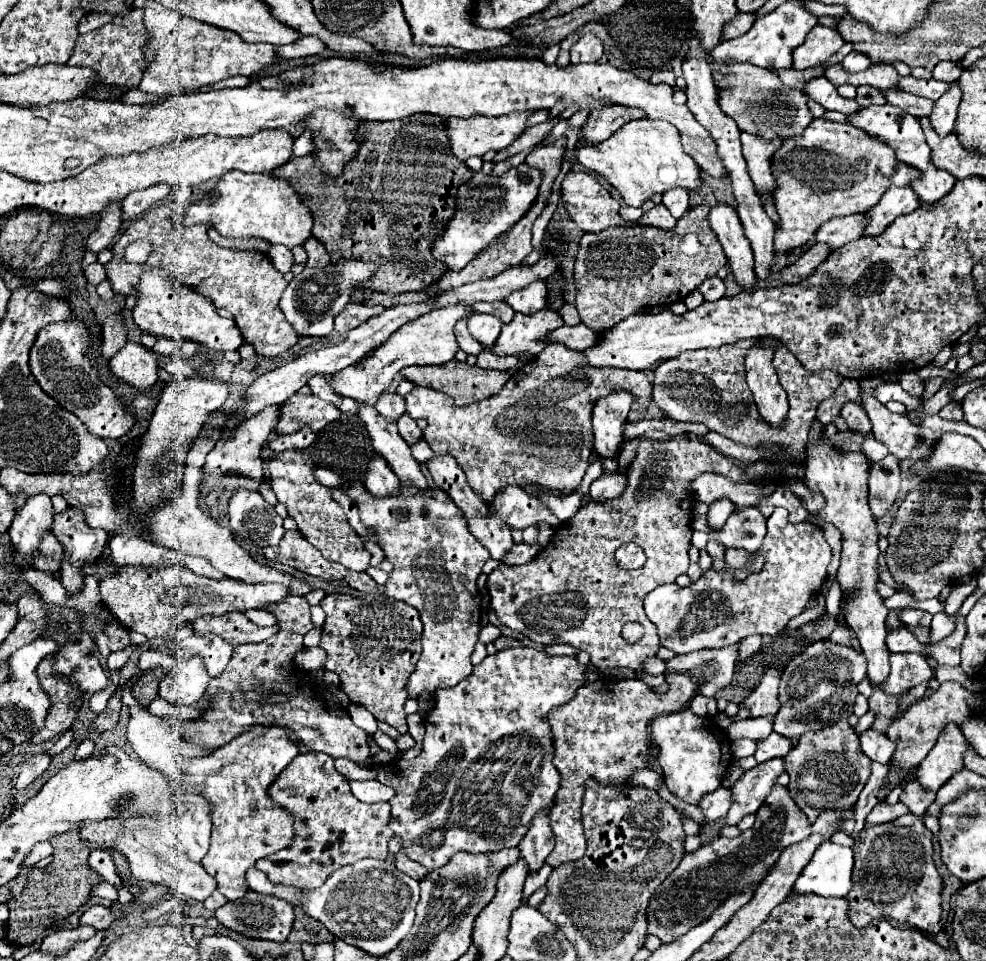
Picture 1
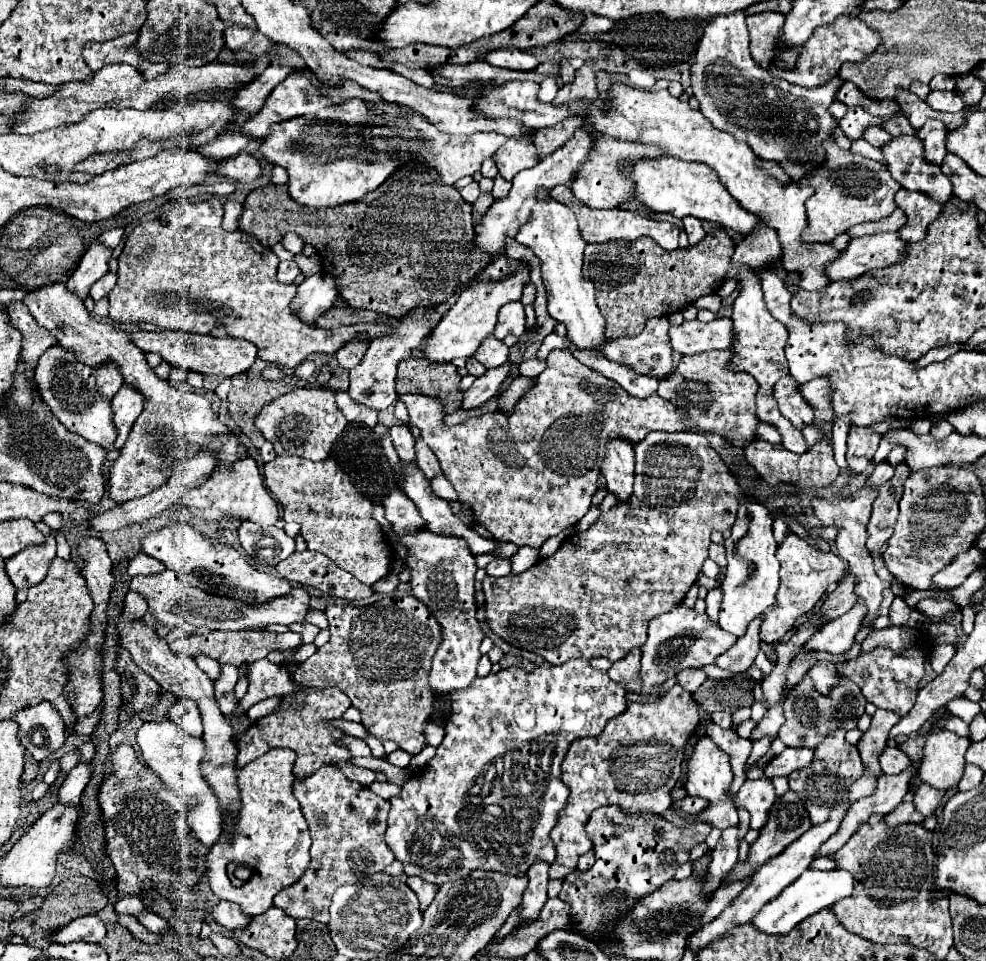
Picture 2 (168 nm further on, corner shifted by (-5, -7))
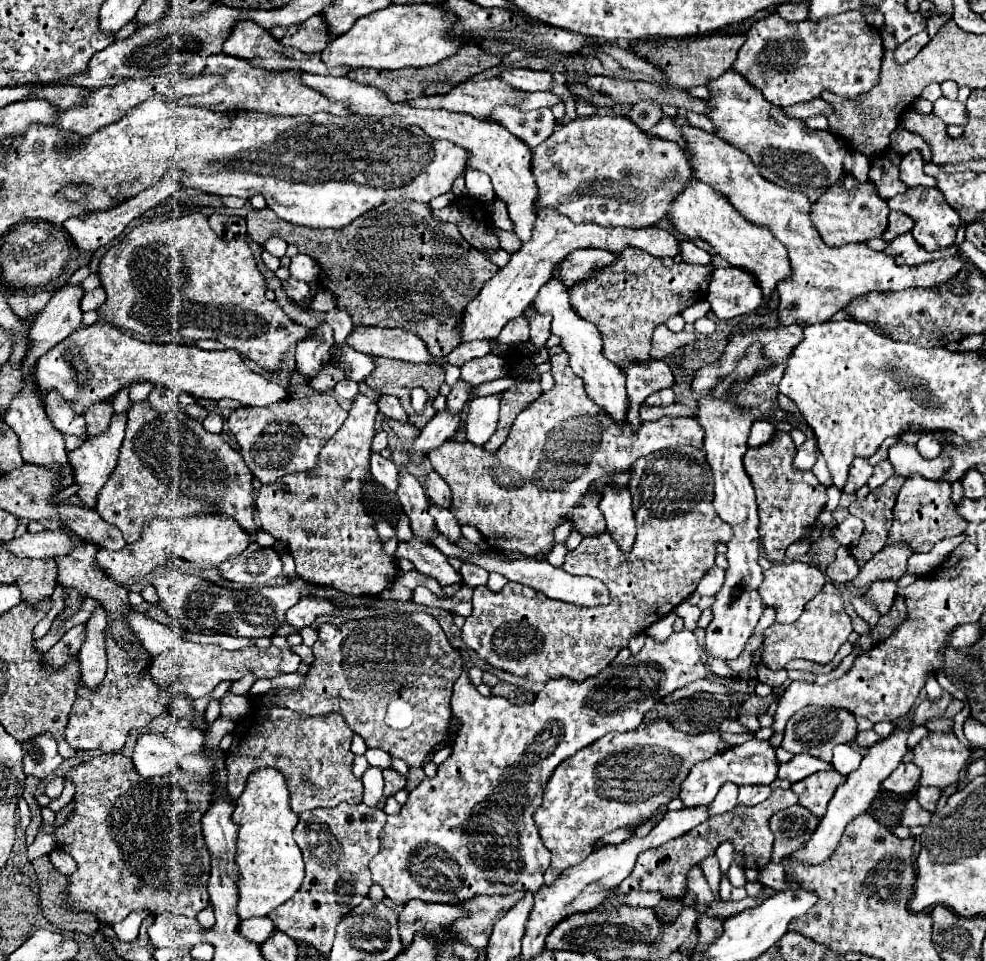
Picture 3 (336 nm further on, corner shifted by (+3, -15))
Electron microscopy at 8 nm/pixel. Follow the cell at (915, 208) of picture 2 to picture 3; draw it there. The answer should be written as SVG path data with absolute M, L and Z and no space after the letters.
M914 187L914 189L908 189L906 193L896 195L894 199L888 199L888 207L896 209L896 211L904 211L914 219L912 235L926 251L946 249L948 245L954 243L960 219L958 219L958 213L946 203L944 195L940 195L940 191L936 187Z

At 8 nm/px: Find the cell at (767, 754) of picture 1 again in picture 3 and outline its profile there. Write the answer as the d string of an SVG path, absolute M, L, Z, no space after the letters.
M796 755L790 763L780 765L778 777L780 779L788 779L790 783L796 783L796 781L802 781L804 777L808 777L812 773L830 771L830 769L832 769L832 763L820 761L820 759L812 757L812 755Z

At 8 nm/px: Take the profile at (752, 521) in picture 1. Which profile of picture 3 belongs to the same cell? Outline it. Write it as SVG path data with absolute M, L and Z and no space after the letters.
M714 567L714 569L712 569L710 573L706 573L706 577L700 581L698 593L700 593L700 595L716 595L722 585L724 585L724 569Z

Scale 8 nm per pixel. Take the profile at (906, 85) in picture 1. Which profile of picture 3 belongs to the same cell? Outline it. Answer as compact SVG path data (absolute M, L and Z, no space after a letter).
M946 97L936 99L932 115L940 117L946 125L962 125L962 127L964 127L964 125L968 123L966 105L960 103L960 101L950 101L950 99L946 99Z

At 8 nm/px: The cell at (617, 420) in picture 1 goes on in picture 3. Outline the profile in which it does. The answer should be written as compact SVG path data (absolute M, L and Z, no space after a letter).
M606 485L602 491L600 509L606 519L608 535L616 539L616 545L620 547L620 551L628 553L636 539L636 523L634 523L630 491Z

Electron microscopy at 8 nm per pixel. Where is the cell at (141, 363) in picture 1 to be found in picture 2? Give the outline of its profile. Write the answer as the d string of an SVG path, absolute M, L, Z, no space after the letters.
M128 385L120 387L120 391L112 399L114 425L118 429L118 439L108 449L122 449L122 445L128 439L128 433L130 433L134 421L138 419L138 415L144 409L144 403L146 403L146 399L144 399L144 395L140 391L136 391L136 387L128 387Z

